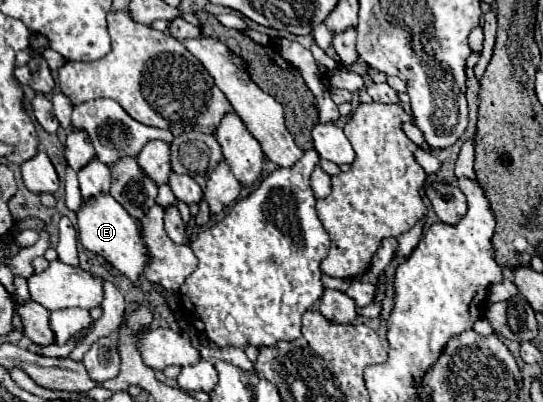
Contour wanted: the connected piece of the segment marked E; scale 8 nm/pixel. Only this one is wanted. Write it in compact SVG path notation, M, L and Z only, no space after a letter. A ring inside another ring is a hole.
M100 193L84 201L76 211L76 217L78 217L78 235L84 249L102 255L112 267L116 267L130 281L136 281L142 275L144 267L148 265L148 255L146 245L138 233L136 219L130 217L128 211L110 193Z

